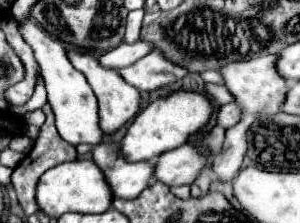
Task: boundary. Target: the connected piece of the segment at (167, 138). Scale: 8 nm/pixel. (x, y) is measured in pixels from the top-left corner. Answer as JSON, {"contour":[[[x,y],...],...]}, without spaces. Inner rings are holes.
{"contour":[[[180,90],[172,92],[168,98],[158,98],[136,116],[136,120],[132,122],[132,126],[120,142],[120,152],[128,162],[156,160],[162,152],[174,150],[182,146],[188,140],[188,136],[198,134],[208,124],[212,110],[212,102],[200,92]]]}

